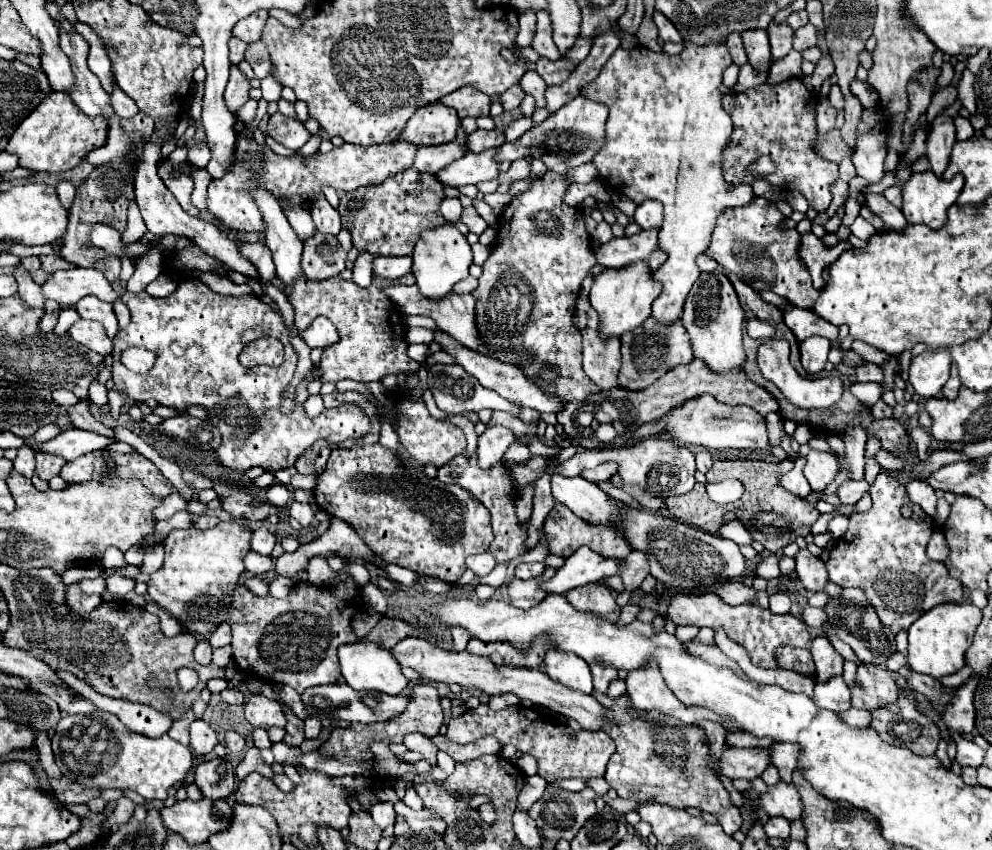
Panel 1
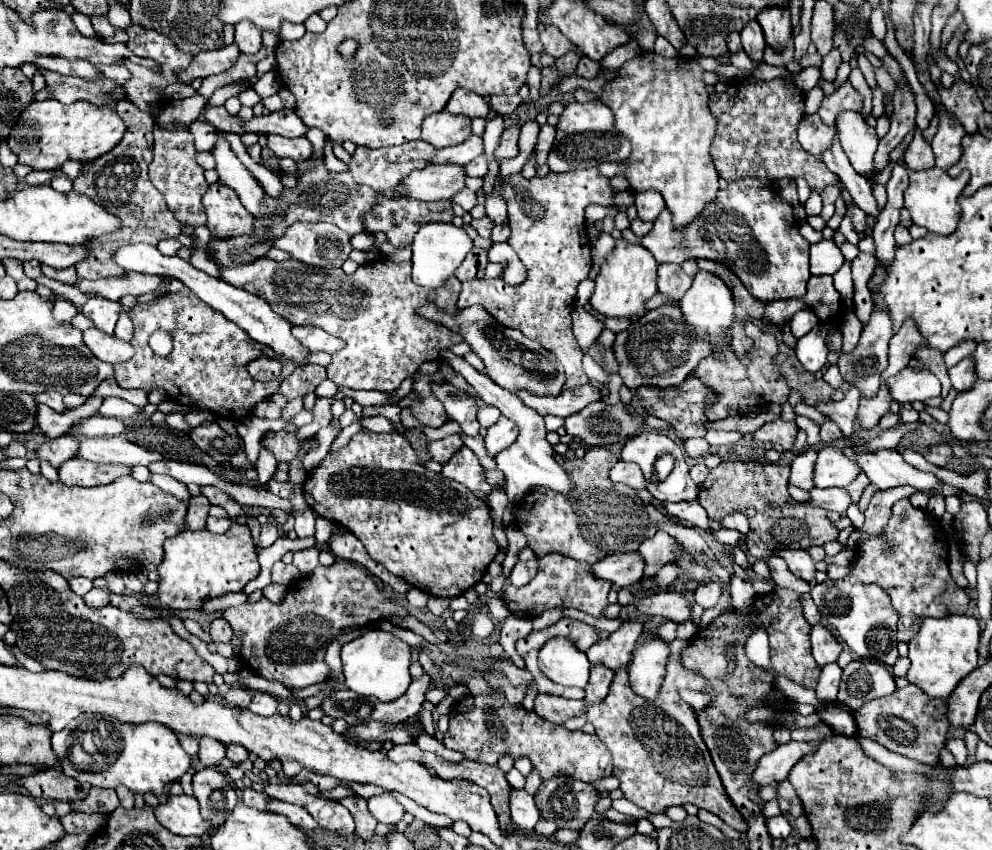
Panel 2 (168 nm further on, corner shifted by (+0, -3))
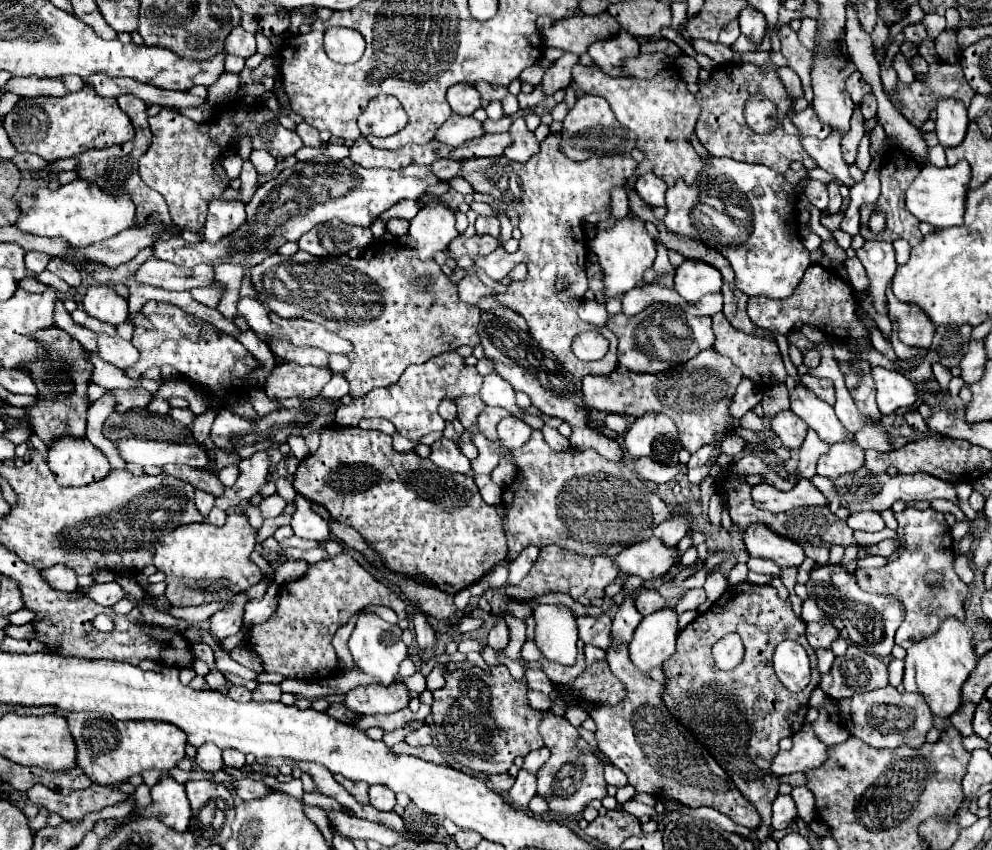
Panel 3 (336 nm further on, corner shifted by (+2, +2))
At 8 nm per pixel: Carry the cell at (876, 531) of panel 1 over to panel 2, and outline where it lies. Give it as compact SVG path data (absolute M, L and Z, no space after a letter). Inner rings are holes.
M899 500L893 506L893 516L889 520L887 532L881 538L869 538L863 546L859 546L859 556L851 562L853 566L853 576L861 578L861 582L865 584L879 584L883 590L887 590L887 594L891 596L891 602L895 606L895 610L901 614L901 622L897 626L897 640L899 642L911 642L913 634L917 632L917 628L921 626L923 618L945 618L951 614L965 614L969 608L969 596L963 588L959 588L947 568L947 542L941 530L941 522L927 514L927 510L919 510L913 508L909 500ZM885 542L895 542L897 548L893 552L883 552L883 544Z

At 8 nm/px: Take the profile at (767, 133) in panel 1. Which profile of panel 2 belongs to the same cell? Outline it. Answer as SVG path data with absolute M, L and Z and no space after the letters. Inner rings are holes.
M733 78L727 82L725 92L711 92L709 94L709 110L717 118L717 130L711 144L711 158L715 162L717 172L725 180L737 180L737 178L769 178L771 182L779 178L805 178L811 188L817 188L821 192L829 184L837 184L839 178L817 158L813 158L807 150L801 150L801 144L797 142L797 126L805 114L805 96L803 92L785 78L777 80L757 80L757 78Z

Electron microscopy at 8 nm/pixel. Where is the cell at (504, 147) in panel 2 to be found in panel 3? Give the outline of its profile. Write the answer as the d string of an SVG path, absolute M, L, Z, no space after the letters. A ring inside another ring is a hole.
M523 117L513 119L513 123L509 127L509 135L511 135L511 145L507 145L505 155L511 161L521 161L523 163L539 151L539 143L537 143L535 135L525 127Z

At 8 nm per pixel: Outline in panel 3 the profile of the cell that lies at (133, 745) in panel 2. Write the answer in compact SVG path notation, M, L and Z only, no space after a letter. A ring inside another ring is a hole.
M69 713L67 715L69 733L77 747L77 765L83 773L99 785L119 785L129 781L133 775L141 775L143 771L157 769L157 771L171 771L177 763L185 757L185 733L177 725L167 725L165 721L117 721L111 715L101 717L97 713Z

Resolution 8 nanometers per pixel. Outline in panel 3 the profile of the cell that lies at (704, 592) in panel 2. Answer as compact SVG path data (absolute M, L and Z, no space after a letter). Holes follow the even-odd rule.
M691 589L687 591L675 605L675 611L677 615L683 615L685 611L691 611L691 609L697 609L701 603L705 603L707 595L705 595L705 589Z

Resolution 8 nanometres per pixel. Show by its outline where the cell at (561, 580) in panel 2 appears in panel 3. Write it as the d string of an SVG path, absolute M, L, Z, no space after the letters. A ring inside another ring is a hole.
M549 545L543 547L539 553L539 559L535 561L535 565L531 567L531 571L527 573L527 577L515 585L515 587L505 587L505 593L509 599L521 601L521 603L529 603L545 593L567 593L571 595L575 601L583 603L583 605L603 605L603 597L605 597L605 587L611 585L615 579L619 577L619 569L613 565L611 557L581 557L573 551L561 549L557 545Z

